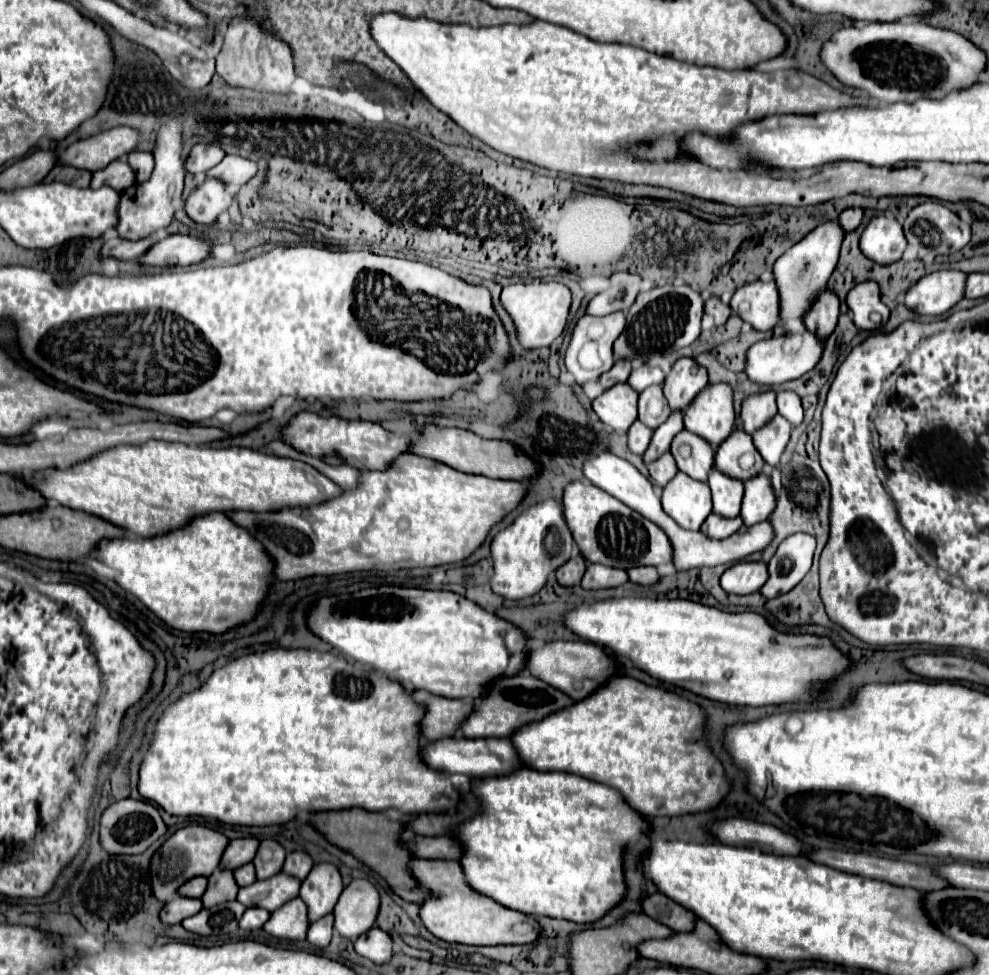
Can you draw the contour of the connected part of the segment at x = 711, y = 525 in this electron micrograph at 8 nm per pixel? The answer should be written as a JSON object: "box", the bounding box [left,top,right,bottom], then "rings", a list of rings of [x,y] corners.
{"box":[702,512,742,540],"rings":[[[712,512],[706,522],[702,524],[702,532],[710,538],[716,538],[716,540],[722,540],[722,538],[728,538],[732,536],[740,526],[742,526],[742,516],[734,516],[734,518],[726,518],[726,516],[720,516],[716,512]]]}

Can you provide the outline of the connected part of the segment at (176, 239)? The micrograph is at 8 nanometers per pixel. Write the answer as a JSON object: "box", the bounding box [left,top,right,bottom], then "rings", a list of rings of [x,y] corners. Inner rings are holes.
{"box":[138,234,212,266],"rings":[[[170,234],[148,248],[138,260],[142,266],[190,266],[202,262],[212,244],[188,234]]]}

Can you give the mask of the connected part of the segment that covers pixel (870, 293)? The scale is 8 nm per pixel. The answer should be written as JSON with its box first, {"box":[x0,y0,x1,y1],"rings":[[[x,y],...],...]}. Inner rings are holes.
{"box":[846,280,890,330],"rings":[[[872,280],[854,286],[846,296],[846,304],[856,328],[860,330],[880,330],[888,322],[890,310],[880,300],[878,284]]]}

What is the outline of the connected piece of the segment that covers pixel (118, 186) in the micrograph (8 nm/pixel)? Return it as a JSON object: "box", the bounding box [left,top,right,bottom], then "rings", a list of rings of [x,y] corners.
{"box":[90,160,136,192],"rings":[[[114,160],[104,170],[98,170],[98,172],[92,174],[90,188],[96,190],[100,186],[112,186],[118,192],[124,192],[134,182],[136,182],[136,176],[134,176],[132,168],[126,162],[122,162],[122,160]]]}

